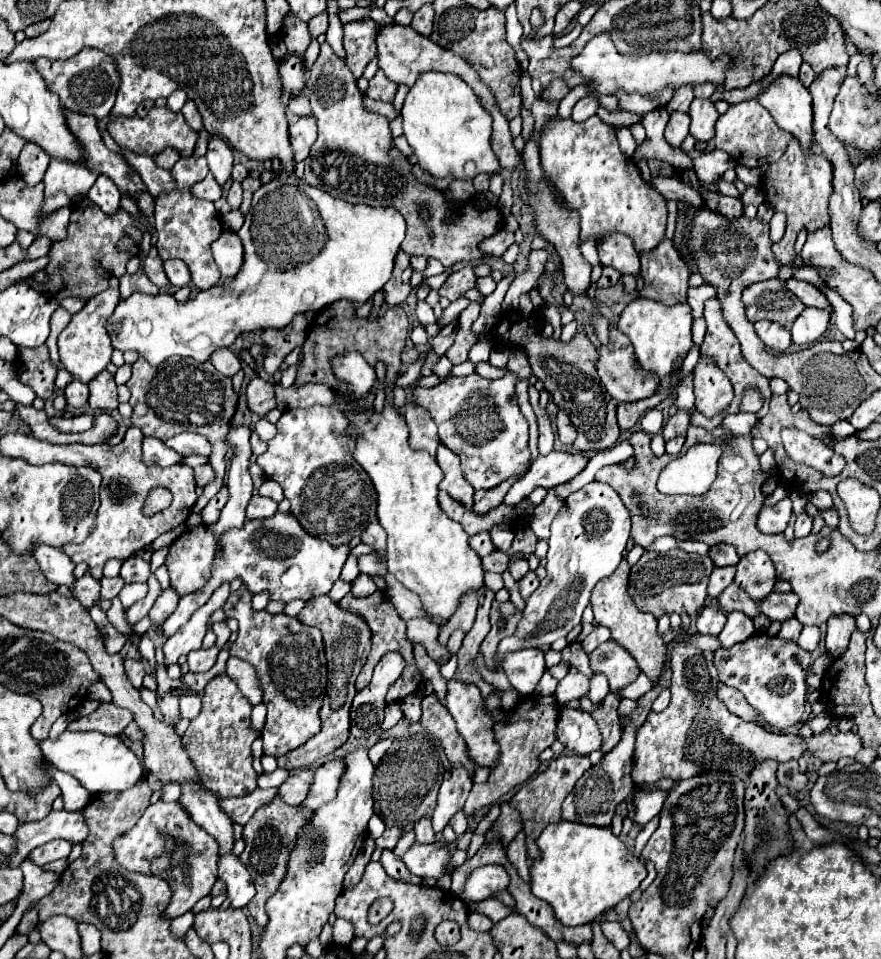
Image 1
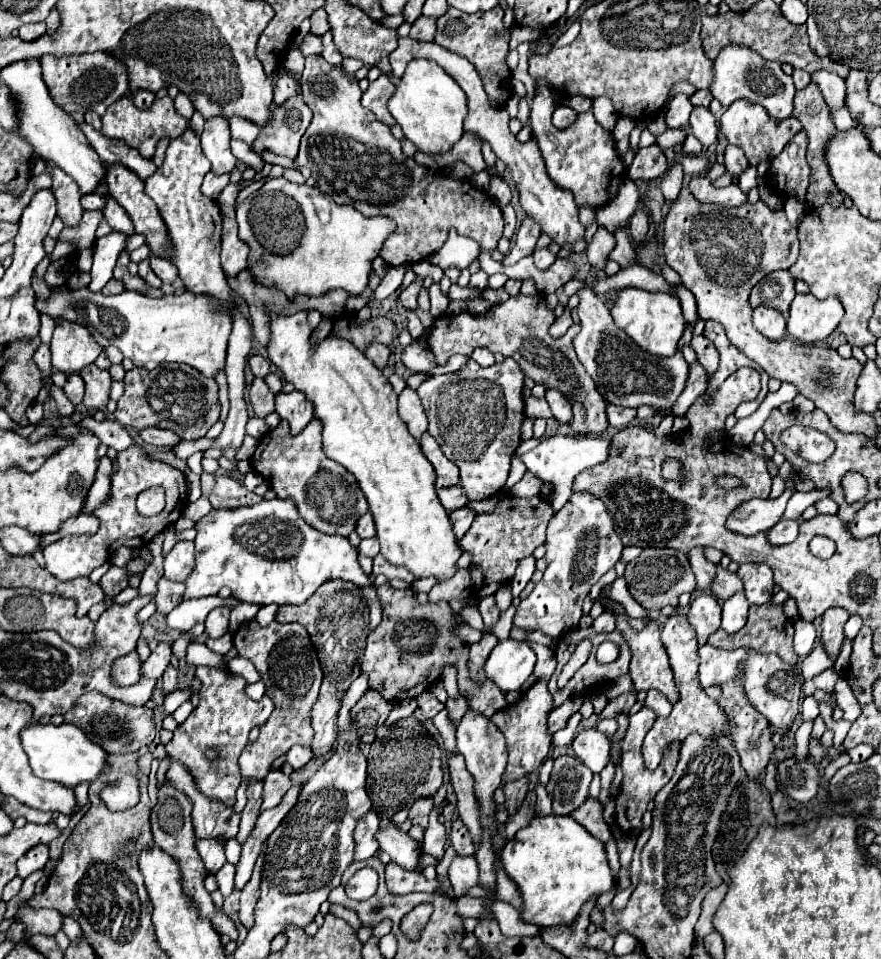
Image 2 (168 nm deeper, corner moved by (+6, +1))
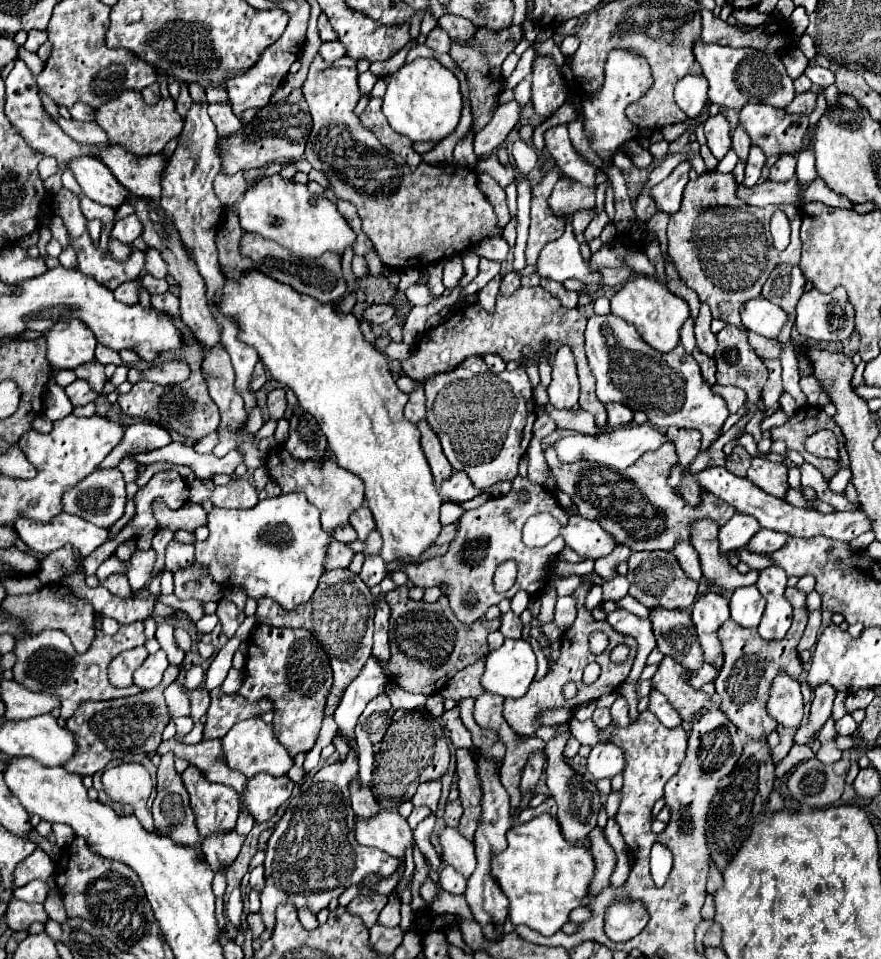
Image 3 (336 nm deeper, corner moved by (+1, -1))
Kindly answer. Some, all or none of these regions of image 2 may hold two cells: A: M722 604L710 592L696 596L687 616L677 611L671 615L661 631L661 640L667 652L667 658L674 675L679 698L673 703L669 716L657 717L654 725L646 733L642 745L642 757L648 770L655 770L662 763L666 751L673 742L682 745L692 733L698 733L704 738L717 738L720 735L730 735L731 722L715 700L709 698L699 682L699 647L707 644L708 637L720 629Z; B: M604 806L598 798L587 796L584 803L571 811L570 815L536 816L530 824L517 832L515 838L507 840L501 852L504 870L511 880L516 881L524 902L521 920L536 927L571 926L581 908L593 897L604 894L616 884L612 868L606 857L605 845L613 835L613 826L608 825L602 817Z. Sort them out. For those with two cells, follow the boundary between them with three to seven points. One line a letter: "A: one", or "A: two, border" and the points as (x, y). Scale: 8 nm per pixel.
A: two, border (687, 616), (686, 620), (691, 625), (699, 646)
B: two, border (568, 815), (573, 817), (587, 831), (605, 844)

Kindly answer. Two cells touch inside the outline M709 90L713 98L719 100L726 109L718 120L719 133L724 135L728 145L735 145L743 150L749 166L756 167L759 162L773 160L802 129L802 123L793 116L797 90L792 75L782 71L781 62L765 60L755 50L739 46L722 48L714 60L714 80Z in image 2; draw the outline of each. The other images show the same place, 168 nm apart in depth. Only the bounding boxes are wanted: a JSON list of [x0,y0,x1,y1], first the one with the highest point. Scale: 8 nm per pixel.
[[709,46,797,120],[718,100,802,167]]

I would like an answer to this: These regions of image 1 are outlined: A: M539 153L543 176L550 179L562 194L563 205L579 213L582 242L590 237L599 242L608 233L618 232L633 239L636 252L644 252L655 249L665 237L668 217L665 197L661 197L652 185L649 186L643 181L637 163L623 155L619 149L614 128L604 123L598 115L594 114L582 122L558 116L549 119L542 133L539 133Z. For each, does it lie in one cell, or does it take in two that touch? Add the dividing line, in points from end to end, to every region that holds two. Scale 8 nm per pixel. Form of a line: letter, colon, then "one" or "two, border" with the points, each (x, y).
A: one

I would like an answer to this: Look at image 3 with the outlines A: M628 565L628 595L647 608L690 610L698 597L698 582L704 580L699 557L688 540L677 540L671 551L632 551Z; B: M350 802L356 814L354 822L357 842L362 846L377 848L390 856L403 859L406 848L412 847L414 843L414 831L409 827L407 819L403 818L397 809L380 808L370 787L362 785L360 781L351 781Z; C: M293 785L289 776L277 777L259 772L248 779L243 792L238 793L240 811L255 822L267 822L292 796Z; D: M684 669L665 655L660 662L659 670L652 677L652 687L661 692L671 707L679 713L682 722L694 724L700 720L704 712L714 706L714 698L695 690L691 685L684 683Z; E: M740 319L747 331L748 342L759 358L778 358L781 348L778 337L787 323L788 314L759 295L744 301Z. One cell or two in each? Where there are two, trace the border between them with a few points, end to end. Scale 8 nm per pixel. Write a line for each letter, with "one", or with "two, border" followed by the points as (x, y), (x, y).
A: two, border (671, 551), (682, 570), (691, 579), (698, 581)
B: two, border (380, 808), (369, 818), (356, 817)
C: one
D: one
E: two, border (747, 331), (750, 330), (756, 334), (777, 339)

